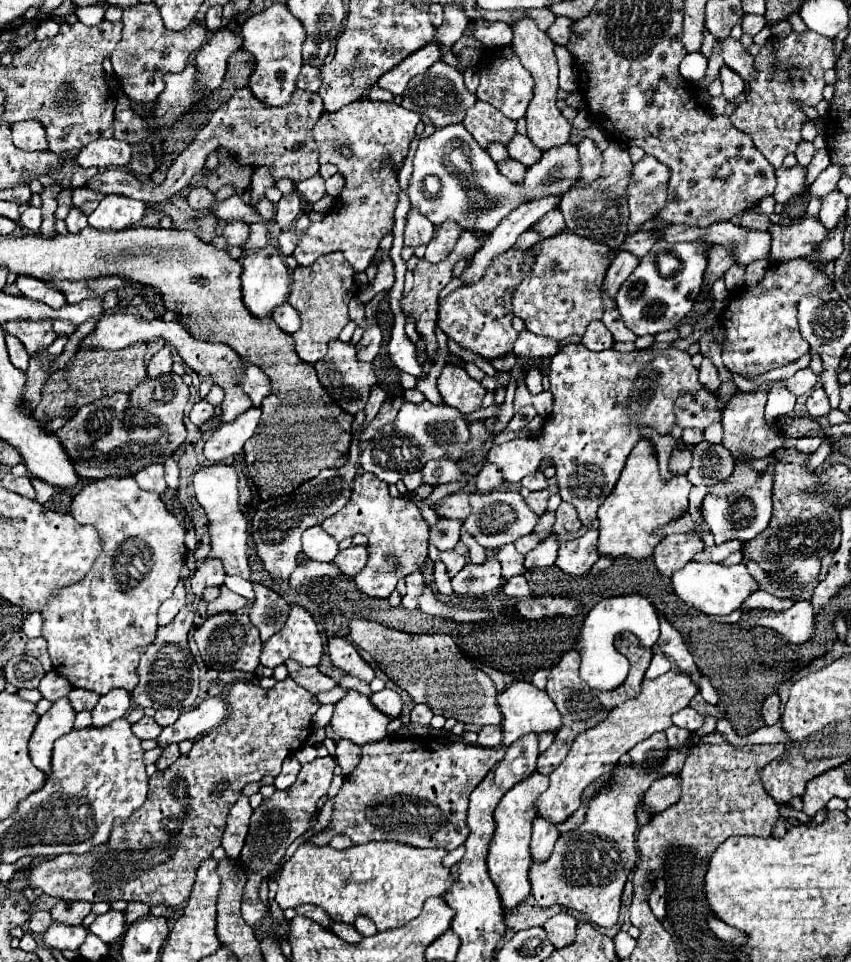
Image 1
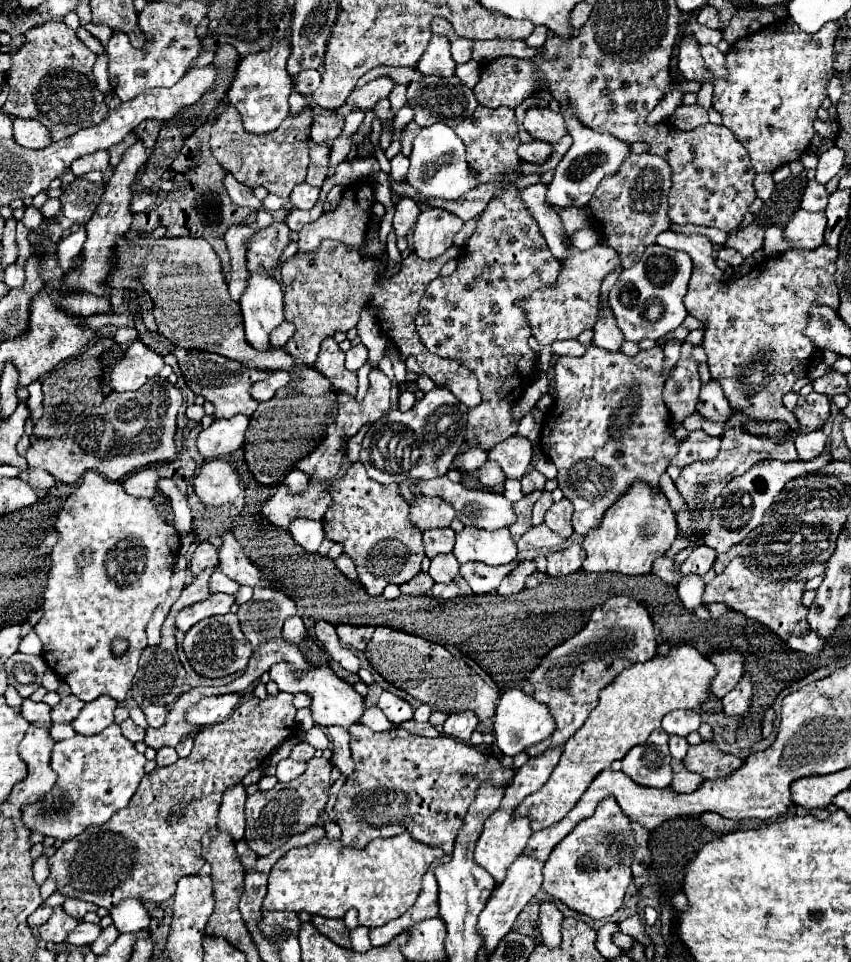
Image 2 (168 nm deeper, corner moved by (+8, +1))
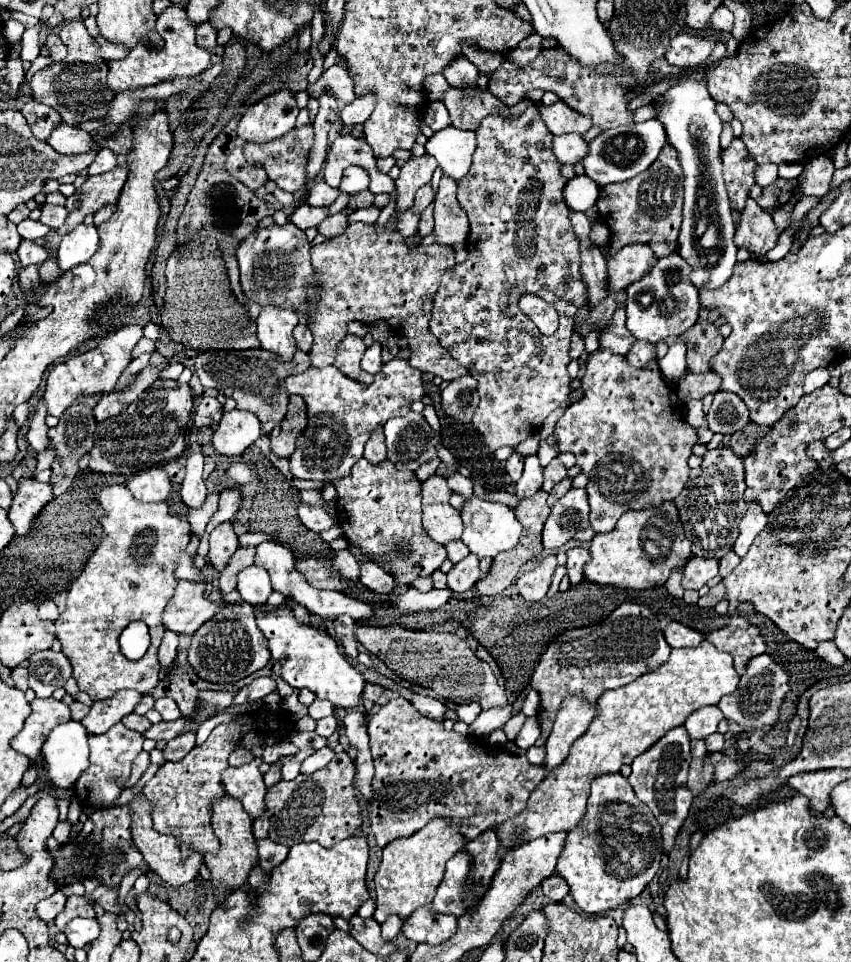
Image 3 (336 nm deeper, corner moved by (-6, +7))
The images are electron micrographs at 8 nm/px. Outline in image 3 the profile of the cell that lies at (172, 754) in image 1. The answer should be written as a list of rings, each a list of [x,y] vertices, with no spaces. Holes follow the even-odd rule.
[[[187,730],[187,734],[179,734],[179,738],[173,738],[171,742],[167,742],[163,756],[169,762],[179,762],[191,752],[193,746],[195,746],[195,730]]]

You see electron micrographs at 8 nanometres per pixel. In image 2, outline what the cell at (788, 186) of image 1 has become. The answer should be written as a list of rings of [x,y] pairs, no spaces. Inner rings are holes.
[[[769,172],[767,174],[757,174],[753,184],[755,184],[757,196],[763,198],[763,200],[767,200],[773,194],[773,190],[775,190],[775,182],[773,182],[773,176]]]

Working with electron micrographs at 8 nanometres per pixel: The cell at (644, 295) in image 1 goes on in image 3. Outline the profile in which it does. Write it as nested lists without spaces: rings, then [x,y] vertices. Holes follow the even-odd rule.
[[[673,252],[665,258],[659,258],[659,262],[651,268],[647,276],[643,276],[641,280],[633,282],[627,288],[627,330],[637,340],[657,344],[667,336],[679,336],[681,332],[685,332],[689,326],[697,322],[699,294],[697,288],[691,284],[689,274],[691,274],[691,266],[679,254]],[[641,294],[653,296],[647,308],[639,302]]]

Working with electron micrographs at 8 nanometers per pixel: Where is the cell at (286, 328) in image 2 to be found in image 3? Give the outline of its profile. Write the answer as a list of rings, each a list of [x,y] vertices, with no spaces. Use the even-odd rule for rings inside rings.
[[[299,324],[293,332],[295,340],[297,340],[297,348],[303,350],[303,352],[309,352],[311,350],[311,344],[313,344],[313,336],[311,336],[311,330],[305,326],[305,324]]]

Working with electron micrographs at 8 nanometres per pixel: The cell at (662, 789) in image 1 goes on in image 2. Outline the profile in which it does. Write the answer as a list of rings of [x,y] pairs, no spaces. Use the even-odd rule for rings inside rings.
[[[673,760],[671,768],[673,768],[673,784],[671,784],[673,792],[689,794],[689,792],[695,792],[701,786],[701,776],[695,776],[693,772],[685,770],[681,760]]]

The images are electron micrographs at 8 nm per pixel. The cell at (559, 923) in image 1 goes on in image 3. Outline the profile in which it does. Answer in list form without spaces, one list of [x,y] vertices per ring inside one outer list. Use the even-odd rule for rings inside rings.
[[[553,874],[551,878],[543,880],[541,888],[543,888],[543,894],[553,902],[561,902],[569,894],[569,886],[567,882],[563,882],[563,878],[559,878],[559,874]]]

